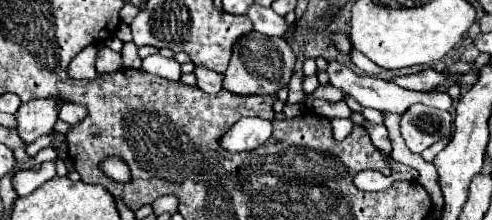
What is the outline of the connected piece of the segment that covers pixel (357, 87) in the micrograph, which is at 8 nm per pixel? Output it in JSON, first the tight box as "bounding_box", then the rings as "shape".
{"bounding_box":[326,61,452,115],"shape":[[[340,61],[328,63],[326,73],[328,73],[328,77],[330,77],[330,85],[334,85],[334,87],[340,89],[342,93],[350,95],[352,99],[356,99],[360,105],[372,107],[372,109],[378,109],[378,111],[402,115],[408,107],[412,107],[412,105],[416,105],[416,103],[424,103],[424,105],[436,107],[436,109],[440,109],[440,111],[450,111],[450,105],[452,105],[452,99],[450,99],[446,93],[442,93],[442,91],[410,91],[410,89],[402,89],[402,87],[398,87],[396,83],[384,81],[384,79],[380,79],[380,77],[358,75],[358,73],[350,71],[346,65],[342,65]]]}

